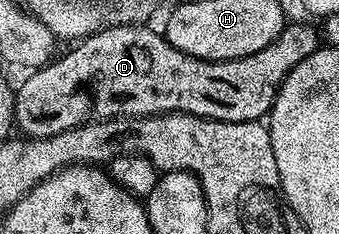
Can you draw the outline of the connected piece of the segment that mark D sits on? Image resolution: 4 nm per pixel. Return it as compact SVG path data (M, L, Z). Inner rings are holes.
M290 21L283 28L283 32L279 32L279 36L275 36L275 40L271 40L271 44L267 44L267 48L259 48L259 52L255 52L251 56L232 58L223 62L208 62L207 60L199 60L198 58L179 52L177 48L165 39L164 33L157 31L156 34L151 27L152 25L142 24L140 26L112 26L107 30L100 30L97 34L92 34L90 38L80 39L74 45L77 46L74 50L67 51L65 55L62 53L60 57L50 62L48 66L43 66L40 70L32 71L26 77L29 79L22 86L18 85L16 87L16 129L26 138L50 138L56 134L62 134L65 130L71 130L76 126L83 126L87 122L96 122L107 118L150 118L152 114L190 114L191 116L210 118L211 120L219 120L220 122L256 122L268 115L269 109L275 104L275 96L283 84L285 75L291 72L291 68L295 68L295 64L299 64L299 60L307 60L307 56L311 56L311 52L320 50L323 45L323 38L319 33L318 27L316 30L315 27L308 26L305 22Z

